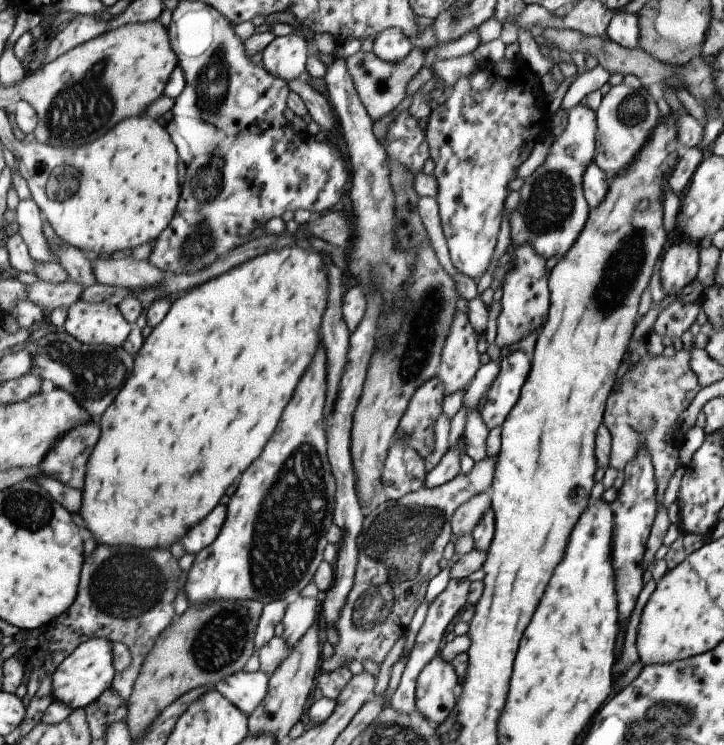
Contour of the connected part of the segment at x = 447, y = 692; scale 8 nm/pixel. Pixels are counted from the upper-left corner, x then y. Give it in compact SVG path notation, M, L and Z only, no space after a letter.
M433 656L417 676L414 705L417 712L434 726L438 726L450 713L457 698L459 680L449 662Z

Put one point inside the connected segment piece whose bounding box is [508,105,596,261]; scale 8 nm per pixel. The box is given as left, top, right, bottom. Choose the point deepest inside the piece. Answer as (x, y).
(551, 211)

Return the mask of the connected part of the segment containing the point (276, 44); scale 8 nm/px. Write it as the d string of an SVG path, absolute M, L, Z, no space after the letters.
M291 32L276 37L261 52L260 65L274 78L292 80L306 71L307 47L303 36Z

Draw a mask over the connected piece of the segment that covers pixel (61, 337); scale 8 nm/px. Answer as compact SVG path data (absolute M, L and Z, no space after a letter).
M50 332L39 338L35 352L30 356L32 372L43 380L49 380L53 387L71 394L95 424L103 410L117 397L123 382L131 374L134 362L134 357L124 352L122 346L81 344L69 334L59 332Z

